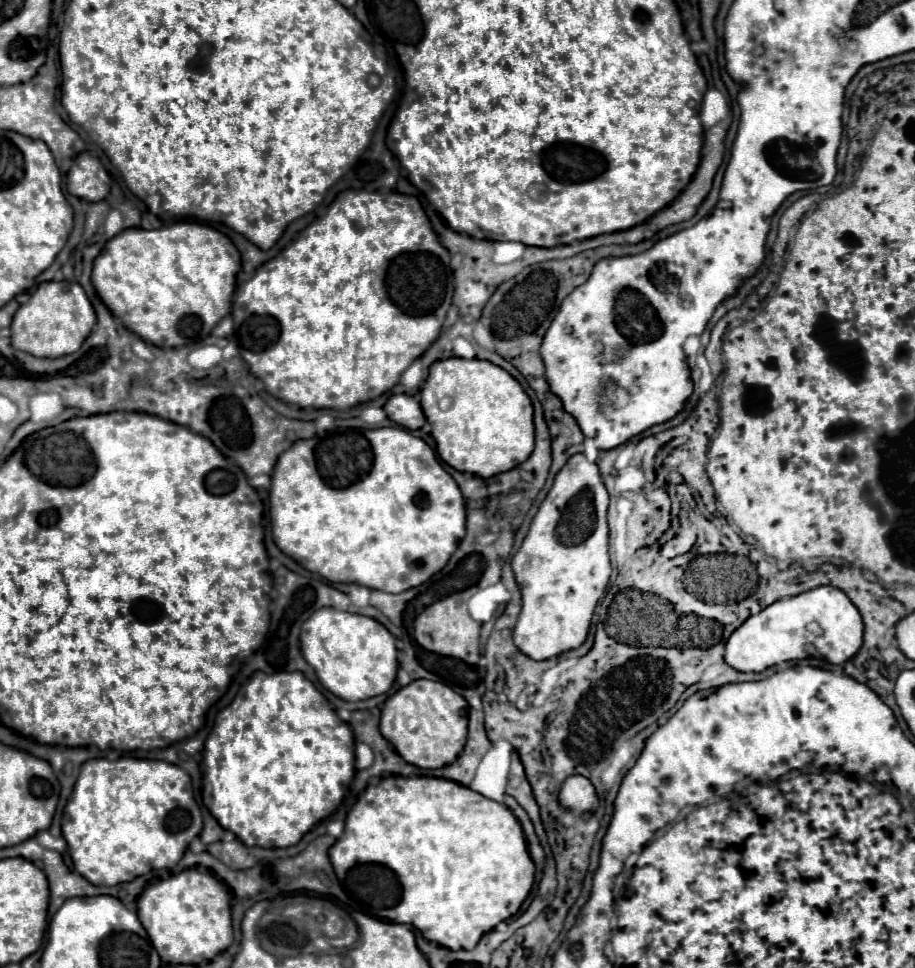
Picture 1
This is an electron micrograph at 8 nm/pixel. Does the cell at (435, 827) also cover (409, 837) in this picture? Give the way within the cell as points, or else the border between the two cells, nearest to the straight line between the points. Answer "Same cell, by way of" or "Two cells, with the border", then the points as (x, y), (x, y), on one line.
Same cell, by way of (422, 835)

